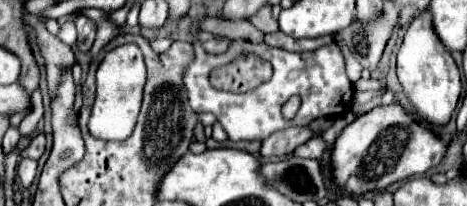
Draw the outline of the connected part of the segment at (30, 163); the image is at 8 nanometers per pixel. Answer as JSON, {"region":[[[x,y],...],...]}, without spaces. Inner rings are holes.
{"region":[[[21,159],[19,161],[17,175],[19,175],[19,181],[23,187],[31,185],[31,181],[35,179],[35,173],[37,173],[37,161],[33,161],[33,159]]]}

